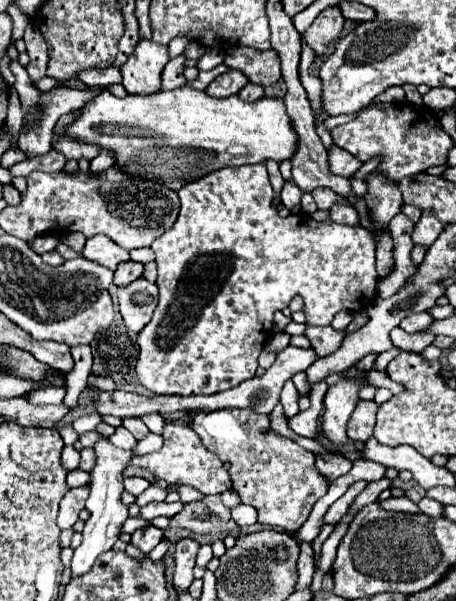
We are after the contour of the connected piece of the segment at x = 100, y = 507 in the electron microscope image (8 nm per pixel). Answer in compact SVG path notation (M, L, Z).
M106 437L96 443L94 451L96 451L96 467L90 473L92 489L90 489L90 497L86 501L86 509L92 515L86 521L86 527L82 531L84 539L82 539L80 547L74 549L74 557L72 557L72 565L70 565L72 577L78 577L78 575L84 575L86 571L90 571L90 567L94 567L98 555L102 555L102 553L106 553L106 551L110 551L114 547L114 543L120 539L122 525L128 519L128 507L120 501L120 493L124 491L122 471L126 469L132 453L110 445L110 441Z

